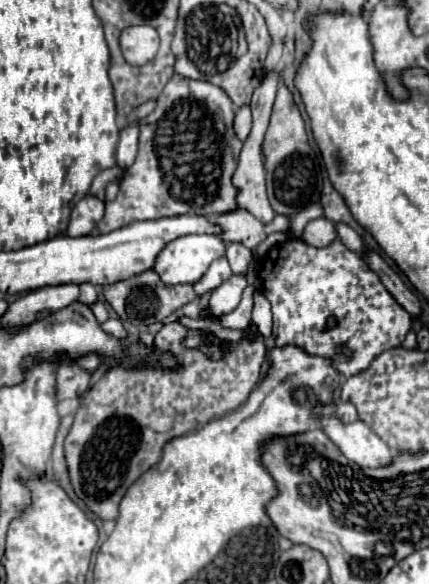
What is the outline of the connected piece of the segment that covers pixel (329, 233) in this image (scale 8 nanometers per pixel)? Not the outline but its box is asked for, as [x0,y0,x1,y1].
[302,217,336,247]

